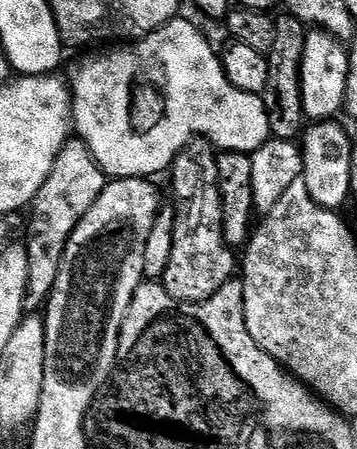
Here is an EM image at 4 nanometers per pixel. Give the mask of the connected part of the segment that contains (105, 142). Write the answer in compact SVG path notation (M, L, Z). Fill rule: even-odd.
M174 19L165 25L158 27L153 33L145 37L134 40L132 43L121 43L118 49L109 49L106 53L97 53L94 57L85 57L81 61L81 66L73 73L71 78L71 88L73 95L73 124L78 138L85 141L86 147L93 154L94 160L103 168L110 178L118 177L148 177L156 178L156 173L161 173L172 166L177 154L181 152L194 138L205 138L221 151L231 153L243 153L252 155L257 148L264 145L271 137L269 131L269 113L265 110L265 102L257 93L248 93L229 81L225 73L225 66L222 58L209 46L209 41L192 25L189 21Z

